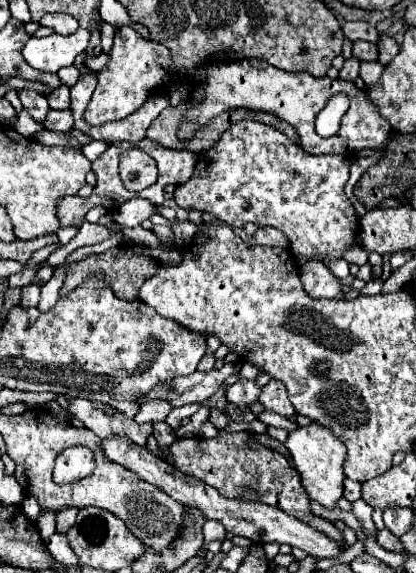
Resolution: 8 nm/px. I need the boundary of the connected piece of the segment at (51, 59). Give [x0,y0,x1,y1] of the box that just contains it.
[23,28,89,72]

